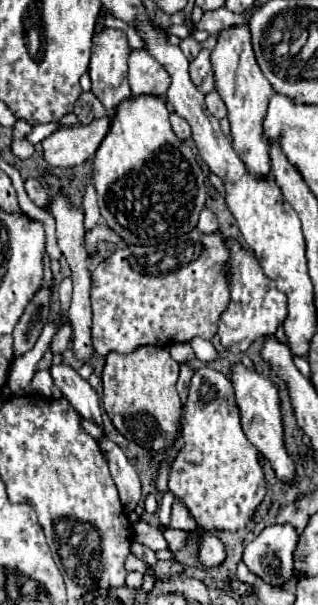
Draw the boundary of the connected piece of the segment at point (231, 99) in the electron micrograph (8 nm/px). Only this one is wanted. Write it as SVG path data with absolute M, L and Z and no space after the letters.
M233 25L219 33L217 45L211 51L211 63L215 71L215 89L219 91L221 99L227 105L229 111L229 123L231 123L231 137L233 147L243 159L243 163L251 169L255 175L269 175L269 145L259 137L263 129L263 113L267 111L269 97L273 93L269 81L261 73L257 59L251 49L251 35L247 25Z

